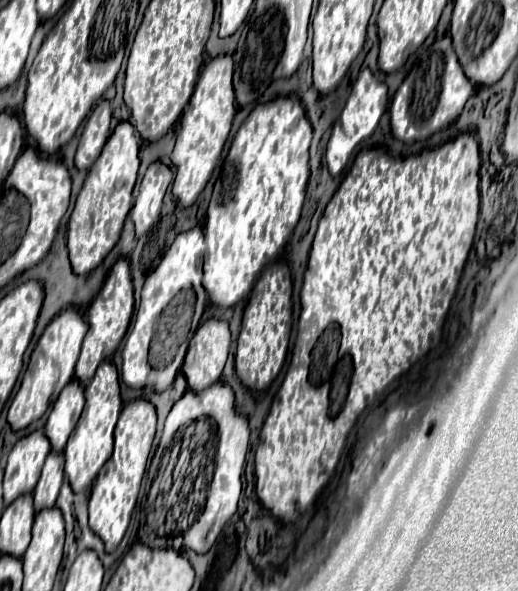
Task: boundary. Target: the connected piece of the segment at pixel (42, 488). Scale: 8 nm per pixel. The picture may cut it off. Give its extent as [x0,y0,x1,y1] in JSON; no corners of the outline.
[33,451,65,511]

